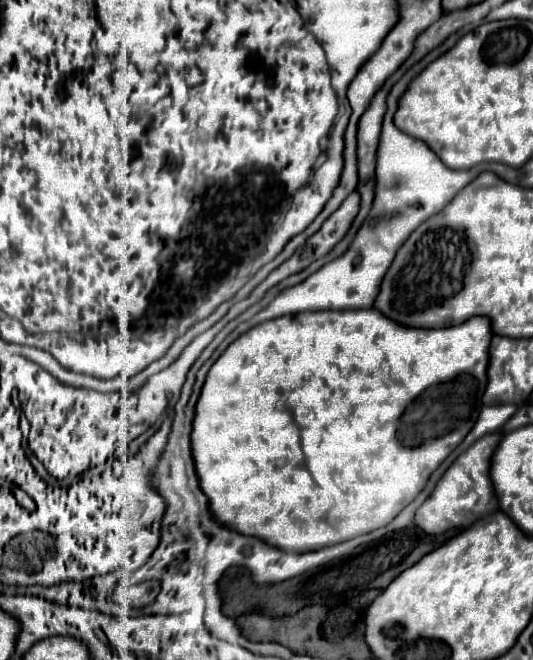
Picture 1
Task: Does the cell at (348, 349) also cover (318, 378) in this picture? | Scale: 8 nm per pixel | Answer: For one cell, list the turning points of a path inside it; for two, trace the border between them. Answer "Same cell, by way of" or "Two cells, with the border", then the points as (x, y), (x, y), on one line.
Same cell, by way of (335, 338), (322, 365)

